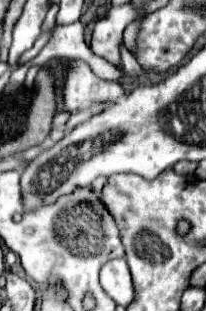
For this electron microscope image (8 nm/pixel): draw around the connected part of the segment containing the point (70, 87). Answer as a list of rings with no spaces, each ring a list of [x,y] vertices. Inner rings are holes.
[[[70,61],[68,67],[64,85],[64,105],[68,111],[76,111],[90,101],[116,101],[124,93],[122,85],[92,75],[84,61]]]

